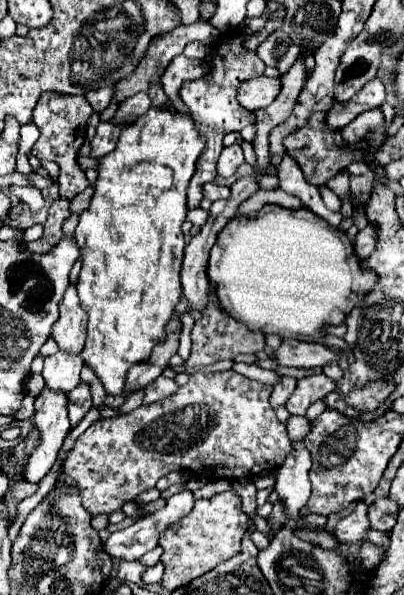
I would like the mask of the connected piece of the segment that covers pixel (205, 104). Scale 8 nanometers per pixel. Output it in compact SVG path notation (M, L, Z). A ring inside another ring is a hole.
M272 17L268 24L260 29L258 34L254 34L252 38L234 34L234 36L224 36L222 42L214 42L212 44L212 48L214 48L214 58L212 58L212 68L214 70L212 70L212 74L208 74L200 80L194 80L194 82L186 82L180 88L180 98L188 106L188 110L192 114L192 120L194 120L194 126L206 142L204 152L198 158L198 164L196 164L196 174L192 176L192 182L188 186L188 208L198 208L198 204L202 200L200 186L206 184L206 182L212 182L214 176L216 176L216 162L218 162L218 156L222 152L224 134L240 132L244 126L254 122L254 114L250 110L246 110L244 106L240 106L236 94L238 94L238 88L240 88L242 82L264 74L264 62L258 60L256 46L274 30L280 30L283 22L284 19Z

